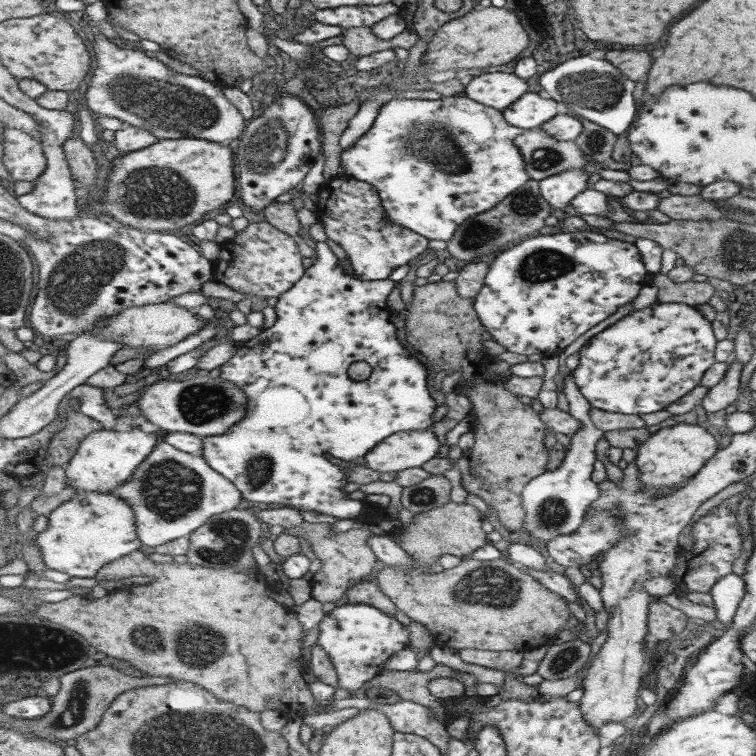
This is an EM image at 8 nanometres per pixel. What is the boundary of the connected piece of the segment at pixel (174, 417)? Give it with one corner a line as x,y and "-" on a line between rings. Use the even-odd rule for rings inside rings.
217,370
215,376
185,378
182,381
159,379
140,388
136,404
142,413
167,432
190,432
205,438
221,436
245,418
248,411
248,396
236,382
225,380

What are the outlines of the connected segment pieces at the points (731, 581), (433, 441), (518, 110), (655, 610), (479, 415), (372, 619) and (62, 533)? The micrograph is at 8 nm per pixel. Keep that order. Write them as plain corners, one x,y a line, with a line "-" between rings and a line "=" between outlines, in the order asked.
732,573
720,578
710,590
715,617
725,628
730,625
740,598
744,595
744,582
=
431,428
401,431
379,443
365,456
366,466
379,472
399,472
422,467
434,459
441,444
=
529,92
523,95
513,106
504,112
512,125
525,130
536,129
549,123
559,114
557,101
553,98
543,99
538,93
=
653,601
650,604
648,624
651,637
659,642
682,634
688,626
687,616
663,601
=
440,280
416,287
409,309
404,311
399,319
402,322
402,331
407,344
415,348
424,358
428,358
425,361
428,367
433,368
434,371
446,370
448,373
452,373
453,368
458,368
464,372
464,382
462,382
464,388
467,388
468,382
474,383
467,393
467,398
474,406
469,416
474,418
472,432
475,434
476,442
471,449
463,452
458,460
457,468
461,472
463,487
467,493
481,498
487,506
491,506
491,510
497,515
497,520
509,533
523,530
523,526
527,524
527,508
523,505
523,492
526,491
527,484
531,480
548,471
547,451
551,450
551,447
545,449
545,433
546,428
549,427
543,422
540,414
531,408
531,405
523,404
516,393
507,391
505,388
505,380
510,373
483,353
485,346
481,342
492,339
492,334
479,318
474,307
474,300
463,297
459,293
456,282
=
351,604
335,607
327,613
320,624
316,644
328,655
338,677
339,687
356,690
351,697
358,696
359,688
373,680
385,670
387,660
405,650
411,642
411,632
395,618
370,604
=
77,492
77,498
59,506
48,518
48,527
38,534
37,545
46,569
77,578
95,578
111,562
141,548
138,518
129,502
112,493

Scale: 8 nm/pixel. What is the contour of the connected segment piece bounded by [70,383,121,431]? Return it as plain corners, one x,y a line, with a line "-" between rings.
87,383
80,384
70,392
70,398
80,400
80,410
83,414
102,422
105,429
116,431
121,428
117,422
117,414
107,406
102,388

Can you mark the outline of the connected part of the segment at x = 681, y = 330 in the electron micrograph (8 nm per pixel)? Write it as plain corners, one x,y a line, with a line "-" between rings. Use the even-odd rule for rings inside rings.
654,302
633,311
591,337
579,350
579,364
573,370
575,382
595,407
614,413
651,414
666,410
702,384
706,372
717,362
717,338
711,321
685,303

